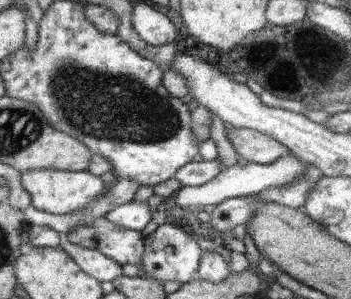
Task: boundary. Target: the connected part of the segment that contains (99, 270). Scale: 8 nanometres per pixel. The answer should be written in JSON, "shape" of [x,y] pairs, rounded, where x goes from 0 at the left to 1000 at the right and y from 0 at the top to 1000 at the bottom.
{"shape":[[[182,813],[171,823],[211,866],[211,876],[251,920],[285,943],[322,943],[348,923],[348,886],[325,876],[276,836],[256,836],[211,813]]]}

